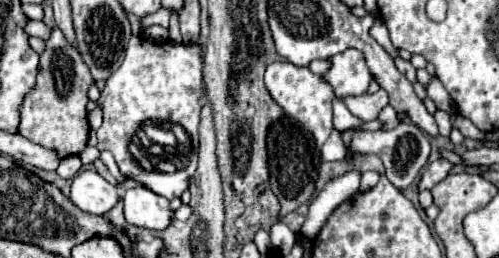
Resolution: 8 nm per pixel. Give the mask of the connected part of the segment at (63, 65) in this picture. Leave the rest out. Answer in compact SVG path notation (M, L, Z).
M52 29L50 39L46 41L46 51L40 55L36 87L22 105L20 135L36 145L58 151L60 157L78 155L86 147L86 137L90 131L86 119L86 93L90 83L94 83L94 79L78 49L66 43L60 29Z

